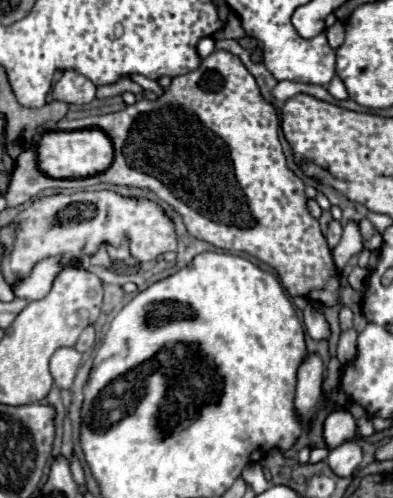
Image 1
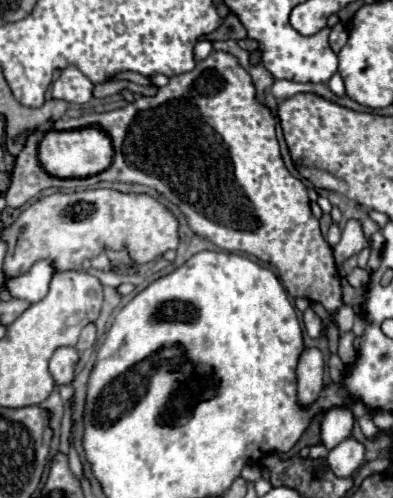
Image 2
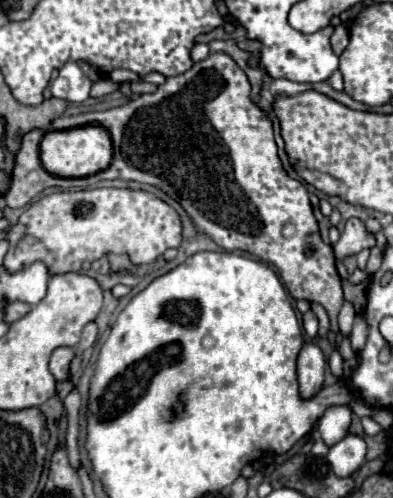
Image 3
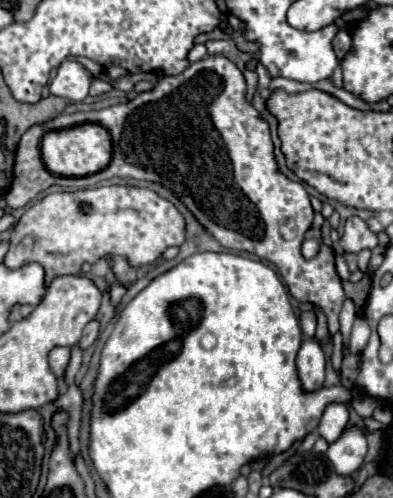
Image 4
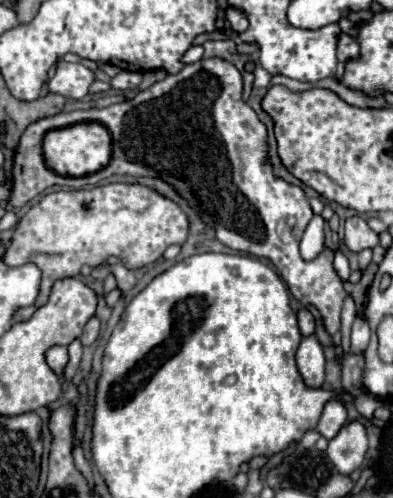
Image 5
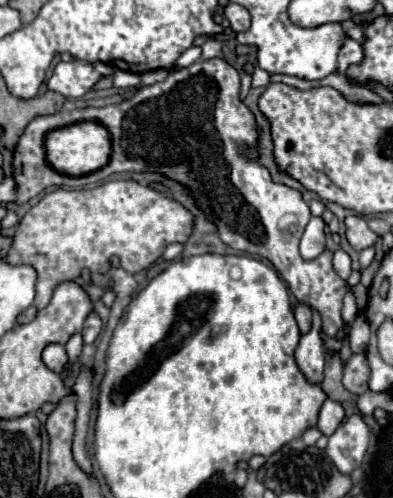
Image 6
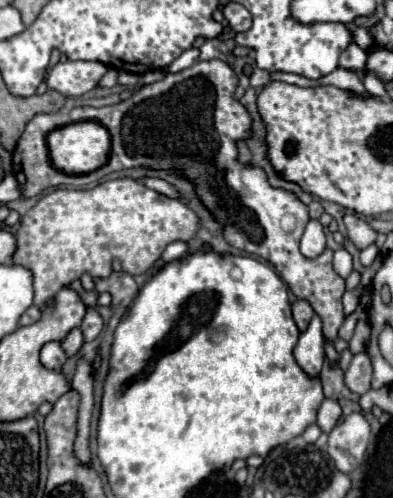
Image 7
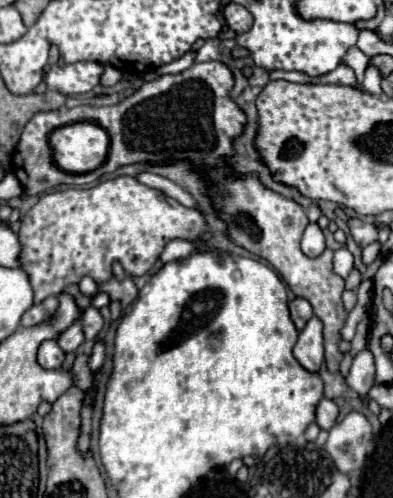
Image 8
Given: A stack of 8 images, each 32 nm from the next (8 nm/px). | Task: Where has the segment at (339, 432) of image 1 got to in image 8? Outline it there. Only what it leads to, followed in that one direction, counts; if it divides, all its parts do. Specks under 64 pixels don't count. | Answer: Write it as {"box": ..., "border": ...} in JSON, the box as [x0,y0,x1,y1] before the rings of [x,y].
{"box":[316,398,338,430],"border":[[[322,398],[318,408],[316,408],[316,424],[322,428],[322,430],[330,430],[332,424],[336,422],[338,418],[338,406],[334,400],[328,400],[328,398]]]}

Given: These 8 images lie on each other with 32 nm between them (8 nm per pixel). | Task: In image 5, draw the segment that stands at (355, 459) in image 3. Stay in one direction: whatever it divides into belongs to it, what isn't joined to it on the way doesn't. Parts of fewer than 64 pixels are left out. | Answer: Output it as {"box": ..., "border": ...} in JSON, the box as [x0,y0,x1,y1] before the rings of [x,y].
{"box":[326,422,368,474],"border":[[[350,422],[338,432],[336,438],[328,442],[326,454],[340,474],[352,474],[356,468],[362,466],[366,450],[368,450],[366,426],[360,422]]]}

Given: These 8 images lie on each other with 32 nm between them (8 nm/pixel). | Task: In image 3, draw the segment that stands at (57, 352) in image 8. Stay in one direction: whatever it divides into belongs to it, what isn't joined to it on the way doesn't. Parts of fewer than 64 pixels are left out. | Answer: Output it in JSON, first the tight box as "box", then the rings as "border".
{"box":[50,348,76,382],"border":[[[56,348],[50,358],[50,372],[58,382],[70,380],[70,362],[76,358],[74,348]]]}

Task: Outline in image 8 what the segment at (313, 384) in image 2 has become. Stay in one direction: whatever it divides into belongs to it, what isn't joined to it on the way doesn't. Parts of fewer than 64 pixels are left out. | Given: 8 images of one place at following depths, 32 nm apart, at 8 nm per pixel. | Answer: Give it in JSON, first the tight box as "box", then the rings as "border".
{"box":[294,316,324,372],"border":[[[312,316],[306,328],[300,332],[294,346],[294,358],[308,372],[318,372],[324,362],[324,340],[322,340],[322,322]]]}

